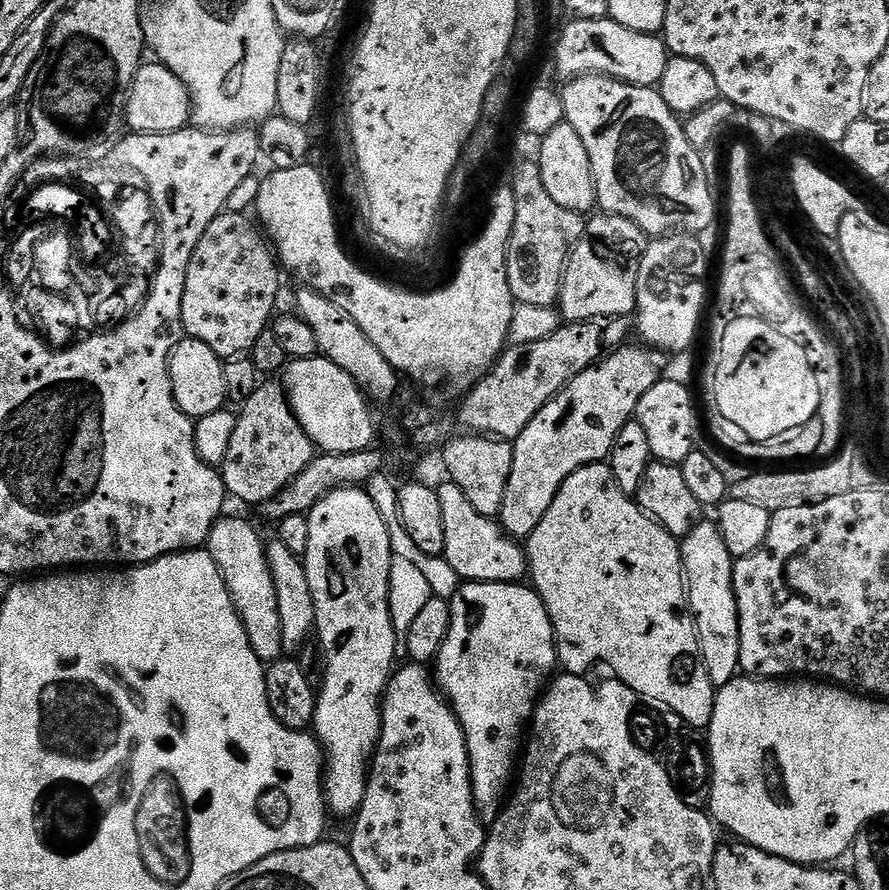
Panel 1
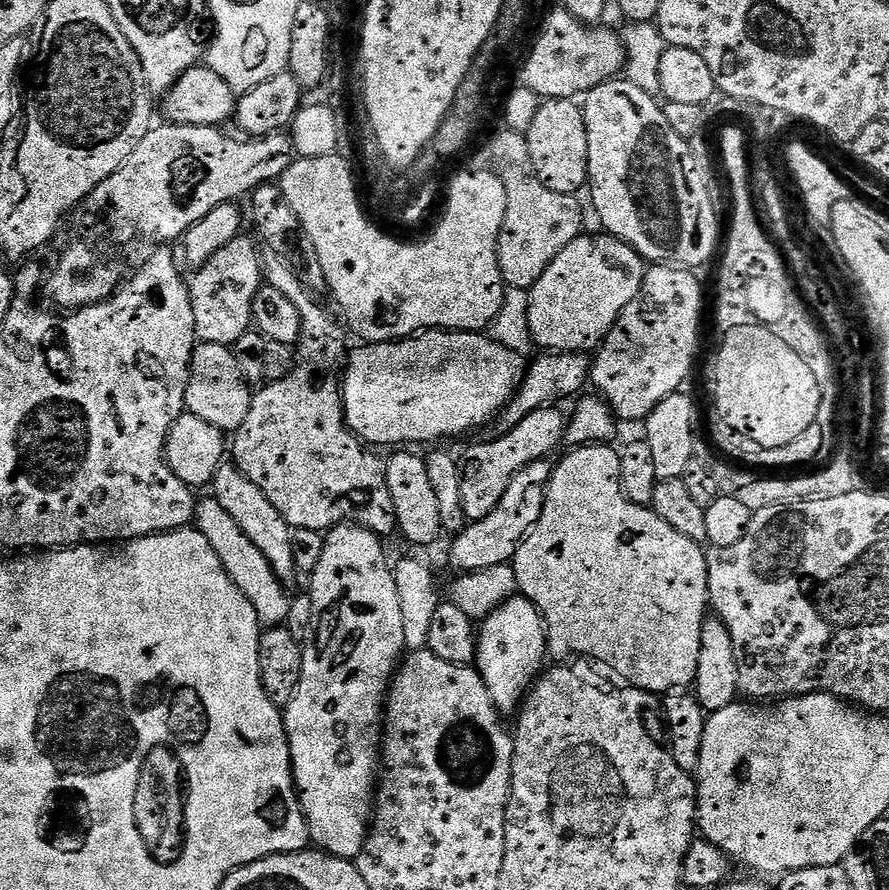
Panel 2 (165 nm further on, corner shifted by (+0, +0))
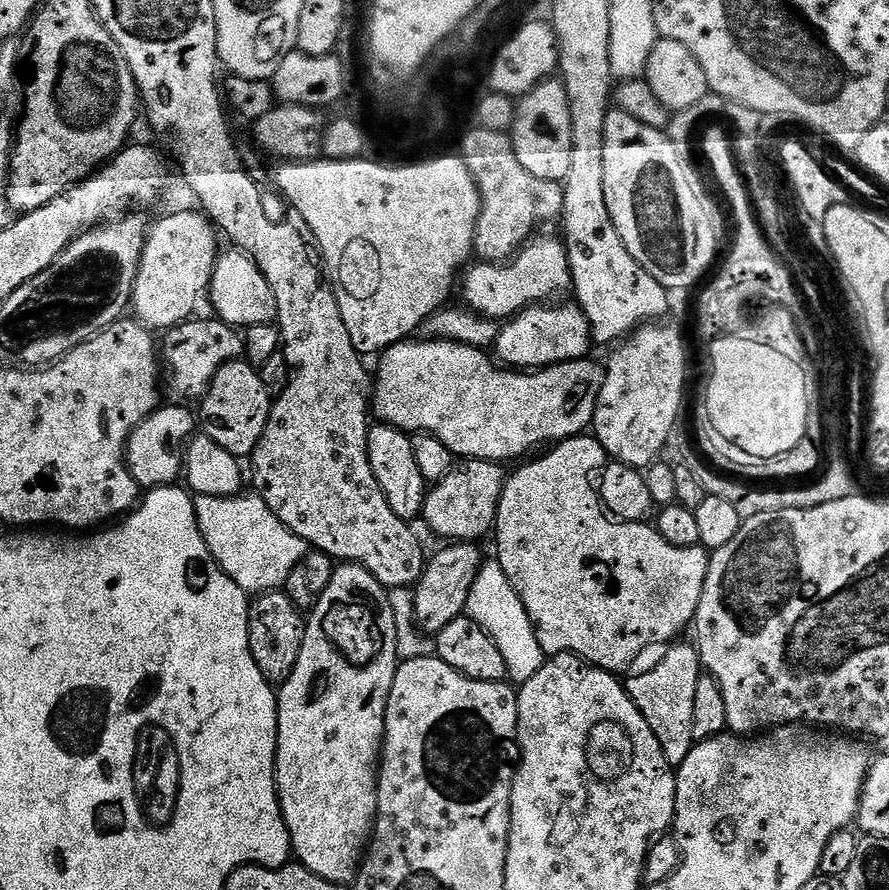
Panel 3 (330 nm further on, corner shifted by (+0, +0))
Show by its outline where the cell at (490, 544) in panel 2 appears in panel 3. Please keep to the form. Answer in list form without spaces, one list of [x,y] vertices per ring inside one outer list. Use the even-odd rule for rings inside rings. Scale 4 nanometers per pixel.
[[[452,542],[436,557],[429,559],[424,565],[424,572],[414,585],[414,618],[416,627],[425,634],[440,632],[454,618],[465,615],[468,607],[468,595],[474,586],[474,578],[478,578],[482,557],[472,542]]]

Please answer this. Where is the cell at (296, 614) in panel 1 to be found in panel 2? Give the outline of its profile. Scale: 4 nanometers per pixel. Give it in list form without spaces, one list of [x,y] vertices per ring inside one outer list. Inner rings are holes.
[[[232,462],[221,464],[217,472],[212,475],[211,488],[211,495],[222,506],[222,510],[226,510],[226,514],[230,514],[230,518],[234,518],[234,522],[240,527],[242,534],[246,534],[246,538],[250,538],[250,542],[254,542],[254,546],[258,546],[258,550],[262,550],[262,554],[270,562],[270,566],[281,584],[291,586],[295,580],[298,580],[298,573],[294,566],[294,550],[292,549],[293,529],[288,527],[282,514],[278,514],[278,510],[274,510],[270,498],[266,498],[266,494],[262,494],[262,490],[258,490],[258,486],[254,486],[254,482],[250,482],[250,478],[246,478],[246,474],[242,474]]]

